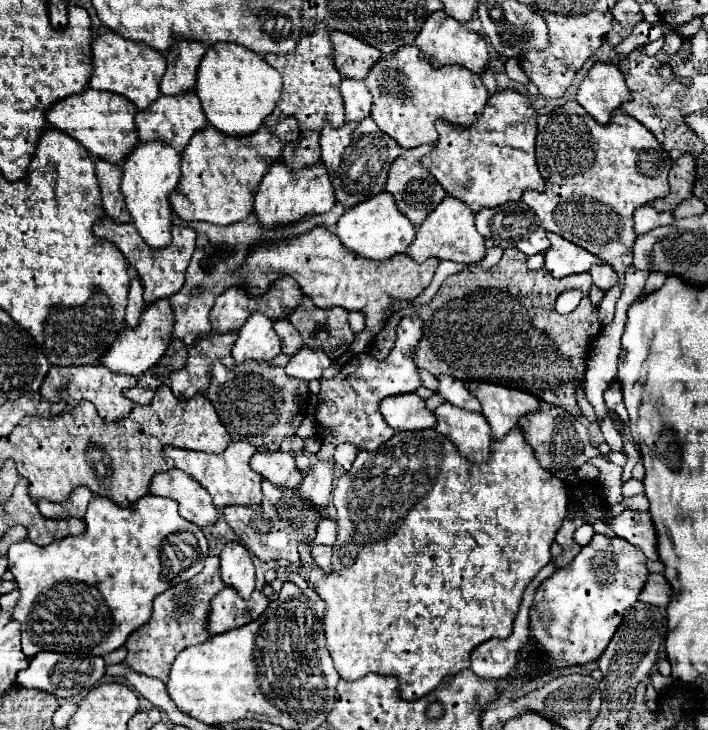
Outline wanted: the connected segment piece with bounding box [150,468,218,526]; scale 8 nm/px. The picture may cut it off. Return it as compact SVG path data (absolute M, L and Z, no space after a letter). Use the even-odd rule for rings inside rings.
M172 468L168 472L158 472L152 478L150 492L156 496L174 498L180 506L180 516L194 522L196 526L214 524L218 518L218 510L212 504L212 498L206 488L196 484L192 476Z

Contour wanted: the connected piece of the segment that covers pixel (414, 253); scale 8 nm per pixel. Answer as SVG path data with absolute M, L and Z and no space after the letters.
M446 196L434 208L434 212L428 214L428 220L424 220L420 228L416 228L416 238L406 250L406 254L416 262L424 262L434 256L438 260L452 260L452 262L466 262L466 264L482 260L484 252L486 252L484 236L474 226L474 212L464 202L452 196Z

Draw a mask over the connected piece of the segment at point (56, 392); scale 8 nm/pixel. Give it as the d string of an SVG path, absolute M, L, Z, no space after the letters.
M52 366L48 370L48 376L44 378L44 384L40 386L40 394L50 400L50 402L58 402L58 400L66 400L70 406L76 406L82 398L90 400L98 414L106 420L118 420L122 416L128 416L128 412L132 410L134 402L128 400L122 390L124 388L132 388L136 386L136 378L134 376L126 376L126 374L116 374L106 370L104 366Z

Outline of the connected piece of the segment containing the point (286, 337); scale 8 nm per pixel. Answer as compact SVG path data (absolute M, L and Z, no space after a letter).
M276 320L274 322L274 330L278 332L280 340L282 340L282 352L284 354L294 354L298 352L298 348L302 346L302 338L300 332L296 332L296 328L290 324L290 320Z

